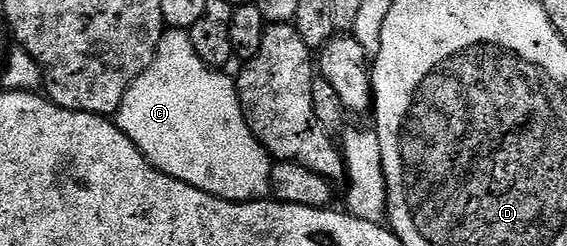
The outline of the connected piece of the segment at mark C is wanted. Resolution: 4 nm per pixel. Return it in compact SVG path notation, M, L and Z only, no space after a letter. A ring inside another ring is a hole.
M164 30L159 35L159 48L154 61L145 73L141 73L141 77L137 77L137 81L133 81L113 116L113 122L161 173L216 195L218 199L227 199L230 203L266 200L272 194L273 160L243 116L236 80L219 71L222 70L209 65L199 56L188 32Z

